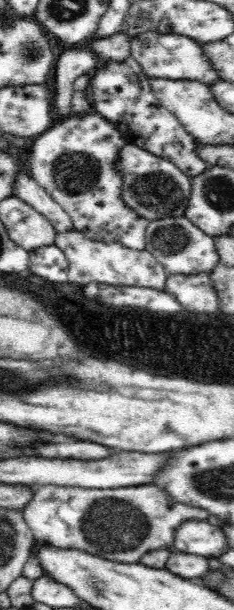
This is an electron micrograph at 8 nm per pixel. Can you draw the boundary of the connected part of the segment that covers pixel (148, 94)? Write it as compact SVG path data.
M133 56L121 62L109 60L105 68L91 73L89 85L93 89L96 112L123 132L130 144L137 145L157 157L169 159L191 178L201 174L209 164L195 151L196 138L184 129L172 112L161 106L151 89L150 81Z

